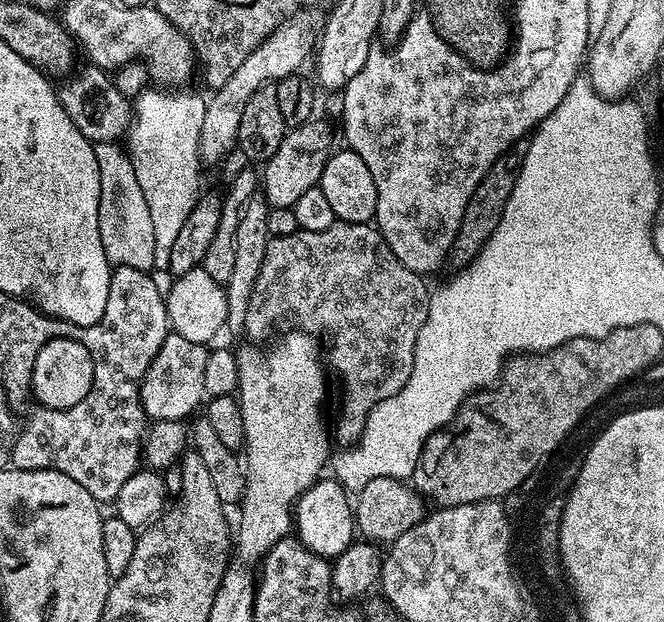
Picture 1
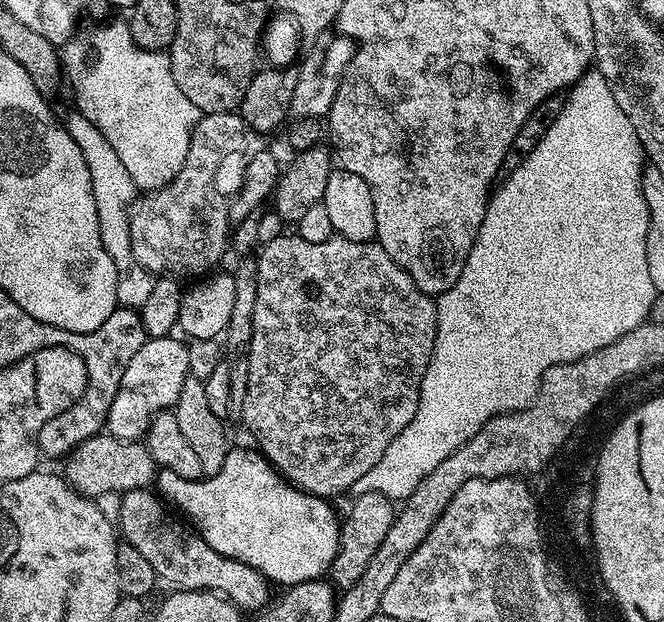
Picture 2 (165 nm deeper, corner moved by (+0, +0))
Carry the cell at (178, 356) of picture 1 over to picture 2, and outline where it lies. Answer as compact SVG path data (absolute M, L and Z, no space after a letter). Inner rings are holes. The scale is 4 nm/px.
M175 335L153 336L145 339L142 350L130 358L130 366L126 366L126 374L122 374L122 382L118 386L118 394L114 394L114 402L106 417L107 435L119 440L139 441L147 433L152 420L160 412L175 409L178 394L182 394L182 386L188 381L188 349L183 339L176 340Z

